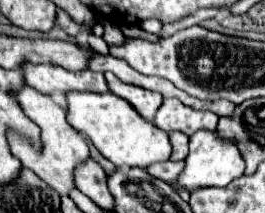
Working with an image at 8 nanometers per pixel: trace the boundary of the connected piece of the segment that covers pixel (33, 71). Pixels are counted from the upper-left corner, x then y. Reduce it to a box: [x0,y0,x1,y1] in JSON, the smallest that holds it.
[23,63,109,95]

